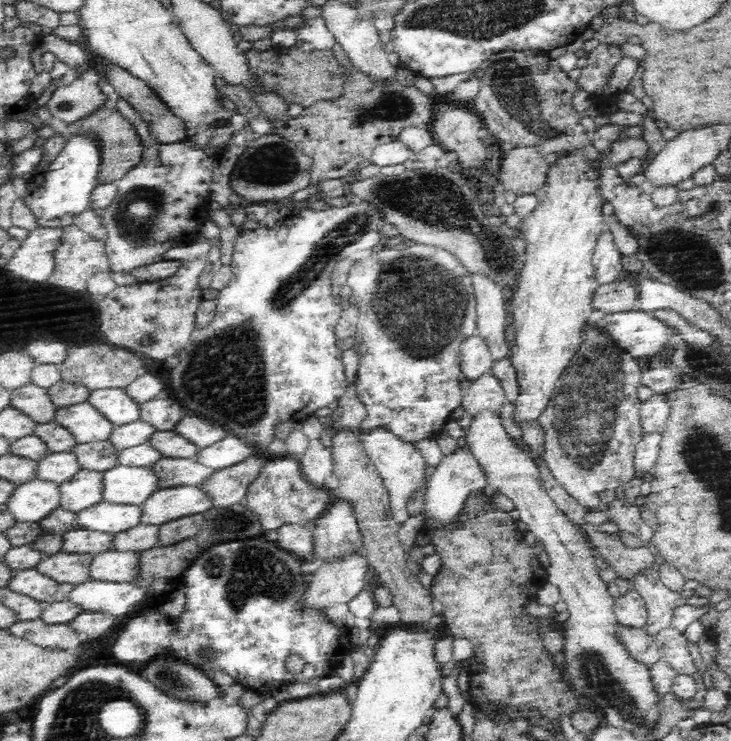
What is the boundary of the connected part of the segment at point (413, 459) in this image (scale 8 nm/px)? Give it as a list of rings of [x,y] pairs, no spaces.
[[[375,426],[367,431],[357,432],[358,438],[362,441],[366,454],[370,457],[372,465],[384,480],[384,486],[390,493],[390,506],[393,510],[393,520],[399,525],[408,520],[406,504],[412,498],[412,494],[424,486],[426,473],[426,461],[421,452],[408,441],[403,441],[388,427]]]

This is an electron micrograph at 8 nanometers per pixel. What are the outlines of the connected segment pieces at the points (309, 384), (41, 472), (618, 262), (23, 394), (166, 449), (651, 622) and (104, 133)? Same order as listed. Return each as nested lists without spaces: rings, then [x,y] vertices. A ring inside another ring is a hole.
[[[352,199],[352,204],[348,206],[331,207],[328,210],[315,211],[309,207],[305,207],[301,212],[293,217],[281,218],[273,227],[260,227],[254,229],[244,229],[236,234],[234,240],[234,250],[232,252],[232,261],[230,262],[233,276],[230,282],[223,288],[218,295],[216,301],[218,306],[215,310],[214,318],[202,326],[197,328],[190,338],[190,342],[186,344],[186,348],[179,353],[180,362],[172,368],[170,372],[170,388],[174,390],[174,396],[182,402],[185,408],[190,408],[190,414],[200,414],[200,416],[224,425],[226,429],[232,430],[240,439],[250,441],[256,445],[256,450],[265,453],[266,448],[272,438],[274,438],[274,429],[278,422],[293,421],[298,411],[306,408],[310,402],[318,404],[318,406],[328,407],[334,401],[338,401],[347,390],[348,378],[344,372],[342,364],[341,346],[338,345],[336,337],[336,328],[341,316],[342,307],[334,303],[334,295],[331,292],[331,274],[339,260],[358,257],[383,244],[383,235],[380,234],[380,228],[385,222],[382,209],[366,199]]]
[[[72,452],[48,453],[38,461],[36,478],[48,482],[63,483],[72,480],[80,470],[78,455]]]
[[[604,230],[598,238],[598,244],[595,248],[592,264],[594,267],[594,278],[598,286],[606,286],[610,282],[618,280],[622,274],[622,254],[616,248],[612,233]]]
[[[32,382],[14,389],[11,393],[11,407],[21,410],[38,423],[50,423],[57,418],[59,408],[54,405],[47,388],[42,388]]]
[[[157,430],[148,440],[150,445],[154,445],[162,455],[172,458],[196,458],[200,447],[194,444],[194,441],[187,439],[184,435],[174,431]]]
[[[653,568],[644,570],[630,582],[644,597],[648,617],[641,629],[652,638],[671,626],[674,610],[678,606],[691,602],[691,598],[684,598],[680,592],[668,588]]]
[[[109,105],[106,108],[102,108],[100,112],[96,112],[94,116],[82,120],[80,123],[71,125],[69,127],[71,134],[84,134],[84,132],[91,132],[91,134],[97,134],[102,143],[102,164],[100,166],[100,172],[98,172],[97,182],[100,183],[113,183],[120,180],[130,169],[142,160],[142,154],[145,150],[138,132],[134,129],[133,124],[126,120],[118,110],[110,108]]]

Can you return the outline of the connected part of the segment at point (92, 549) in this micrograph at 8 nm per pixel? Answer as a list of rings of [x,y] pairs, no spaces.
[[[70,530],[64,533],[62,551],[93,555],[108,552],[114,549],[114,536],[115,534],[98,530]]]

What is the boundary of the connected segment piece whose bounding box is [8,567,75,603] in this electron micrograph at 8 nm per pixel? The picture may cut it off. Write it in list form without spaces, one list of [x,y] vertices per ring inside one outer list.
[[[34,567],[18,571],[8,587],[36,600],[51,603],[70,601],[70,591],[74,590],[75,584],[58,582]]]

